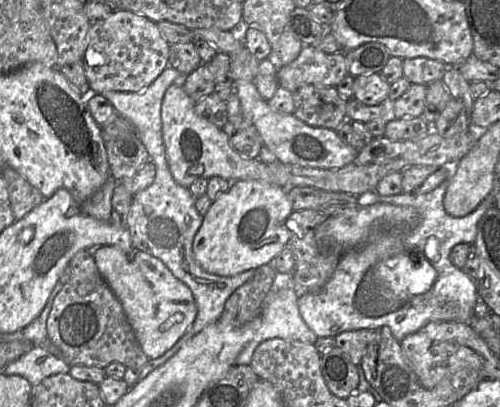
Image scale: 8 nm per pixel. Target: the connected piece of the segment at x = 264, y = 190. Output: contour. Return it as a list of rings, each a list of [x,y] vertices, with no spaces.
[[[259,180],[231,182],[229,189],[211,203],[194,236],[192,252],[202,269],[219,276],[233,276],[270,263],[290,239],[286,220],[293,210],[287,191]]]

